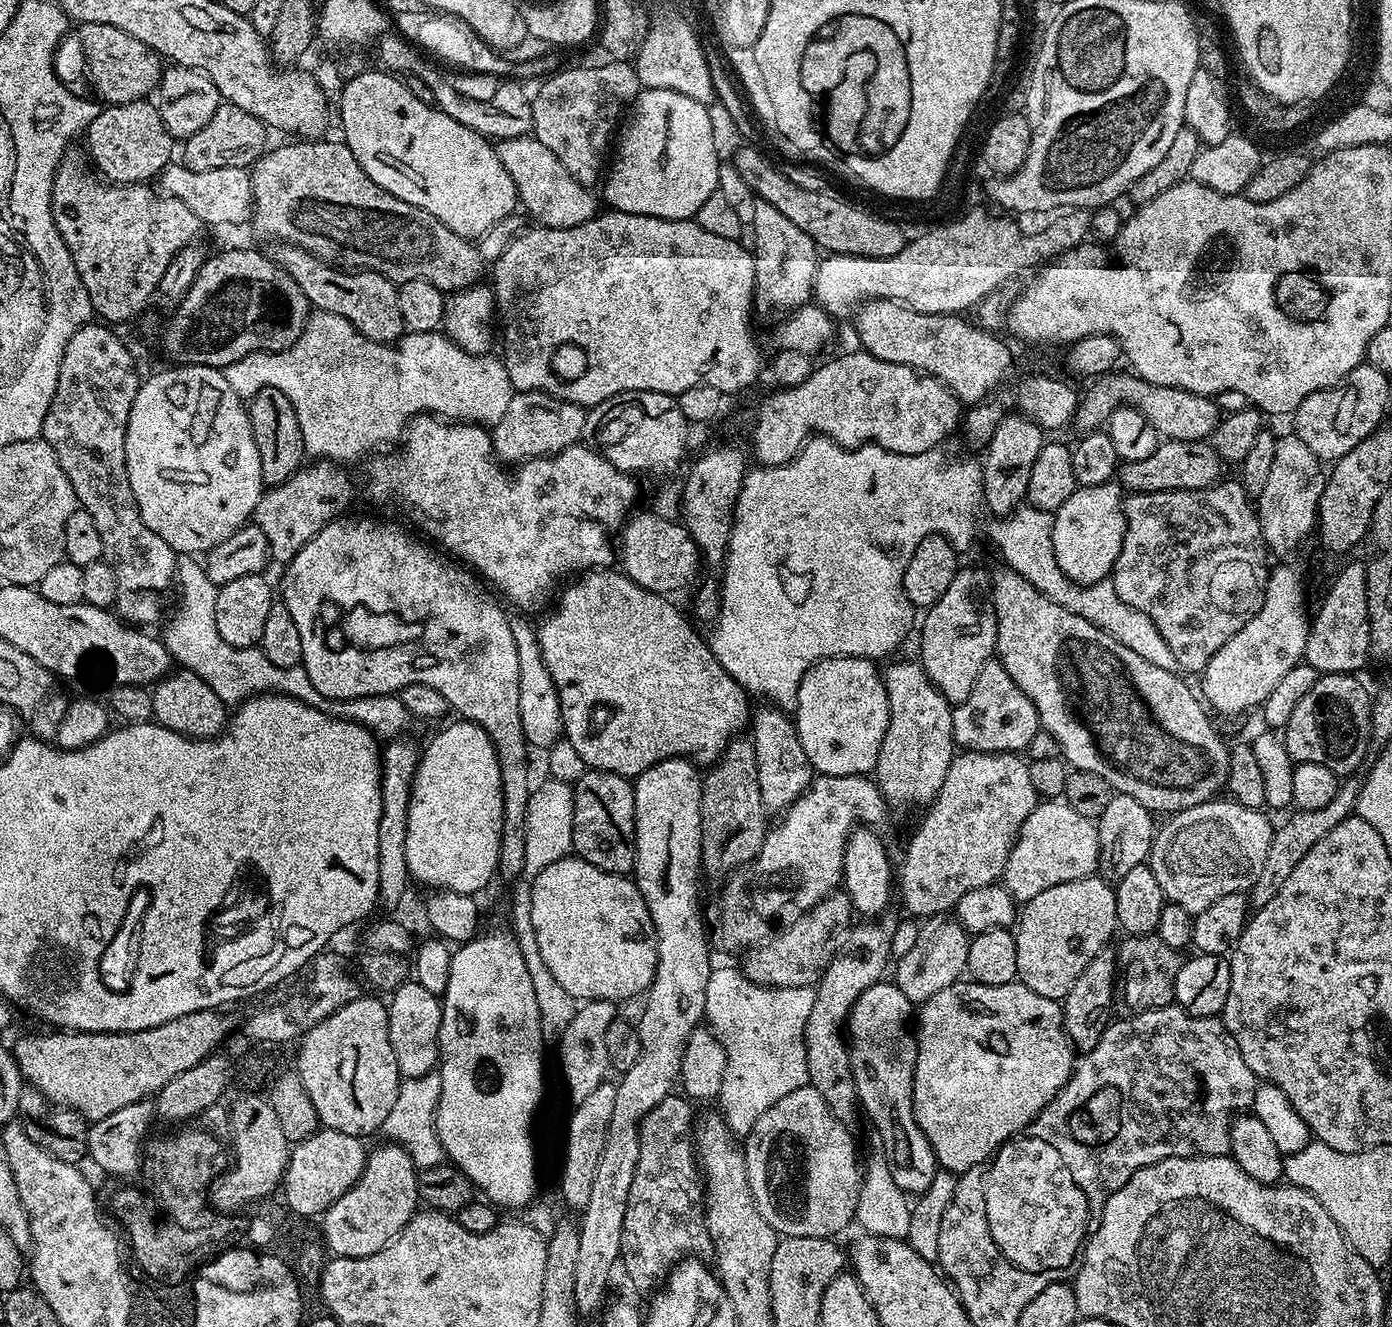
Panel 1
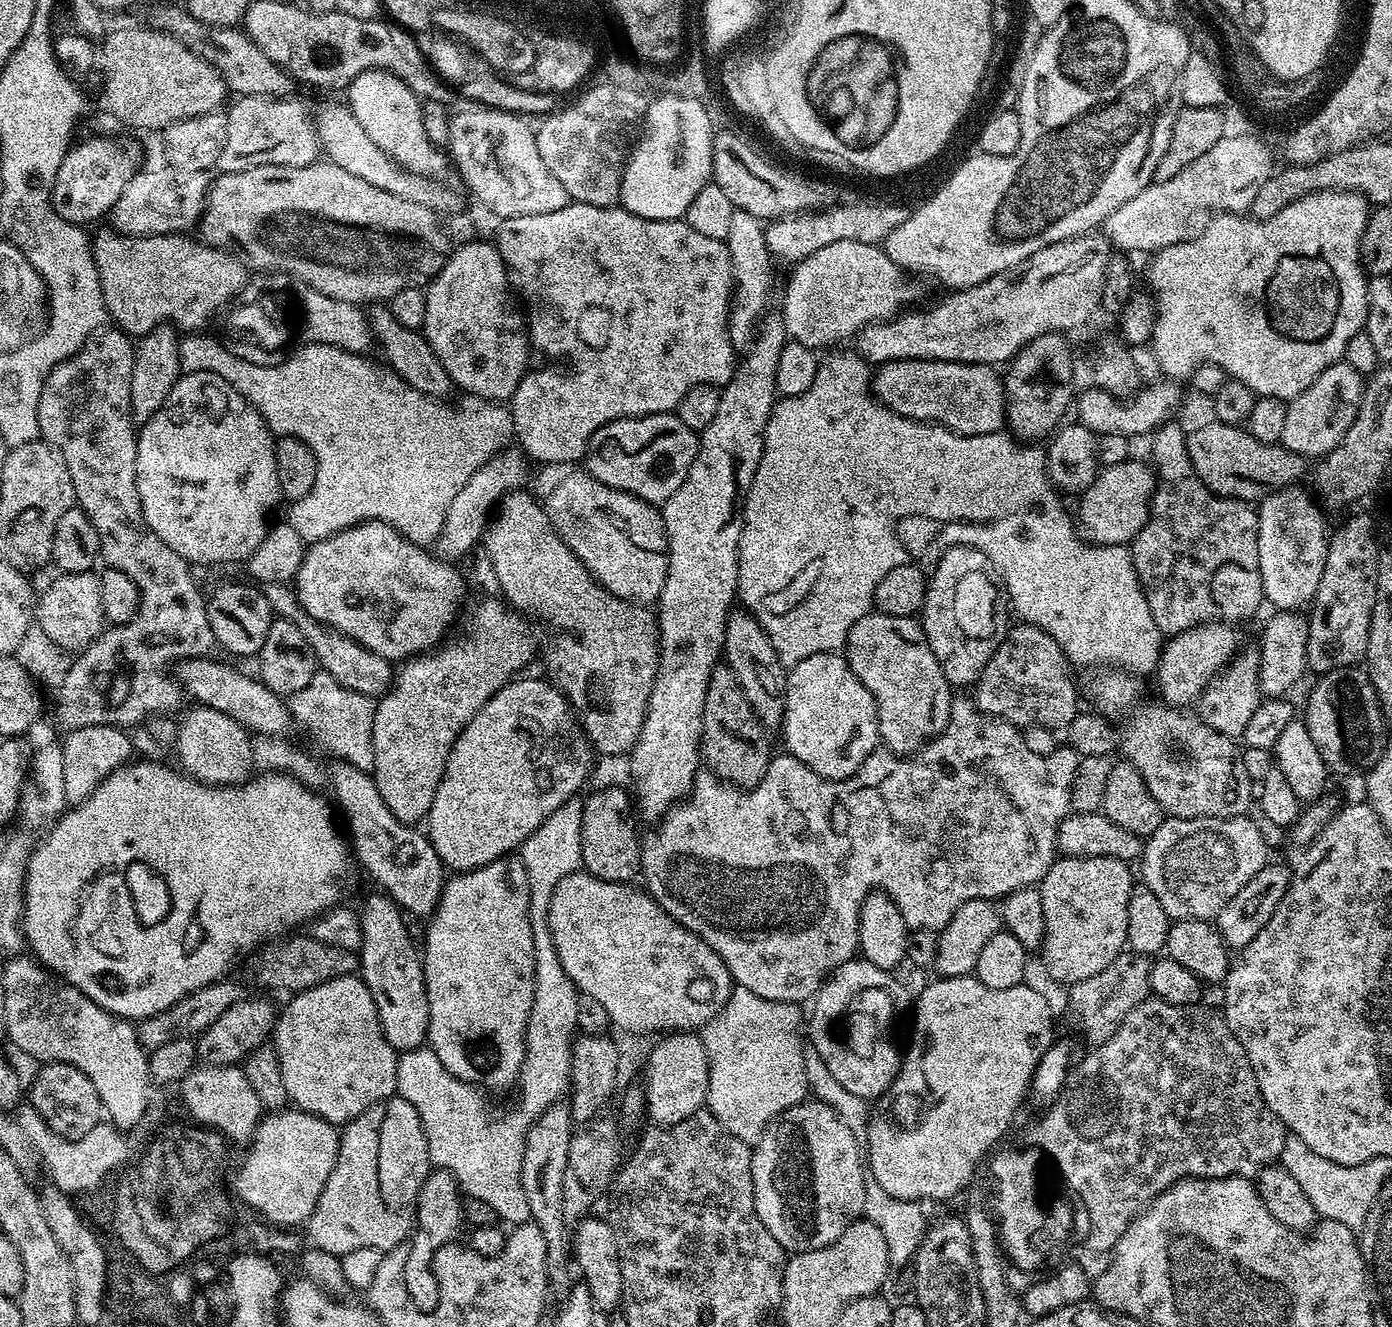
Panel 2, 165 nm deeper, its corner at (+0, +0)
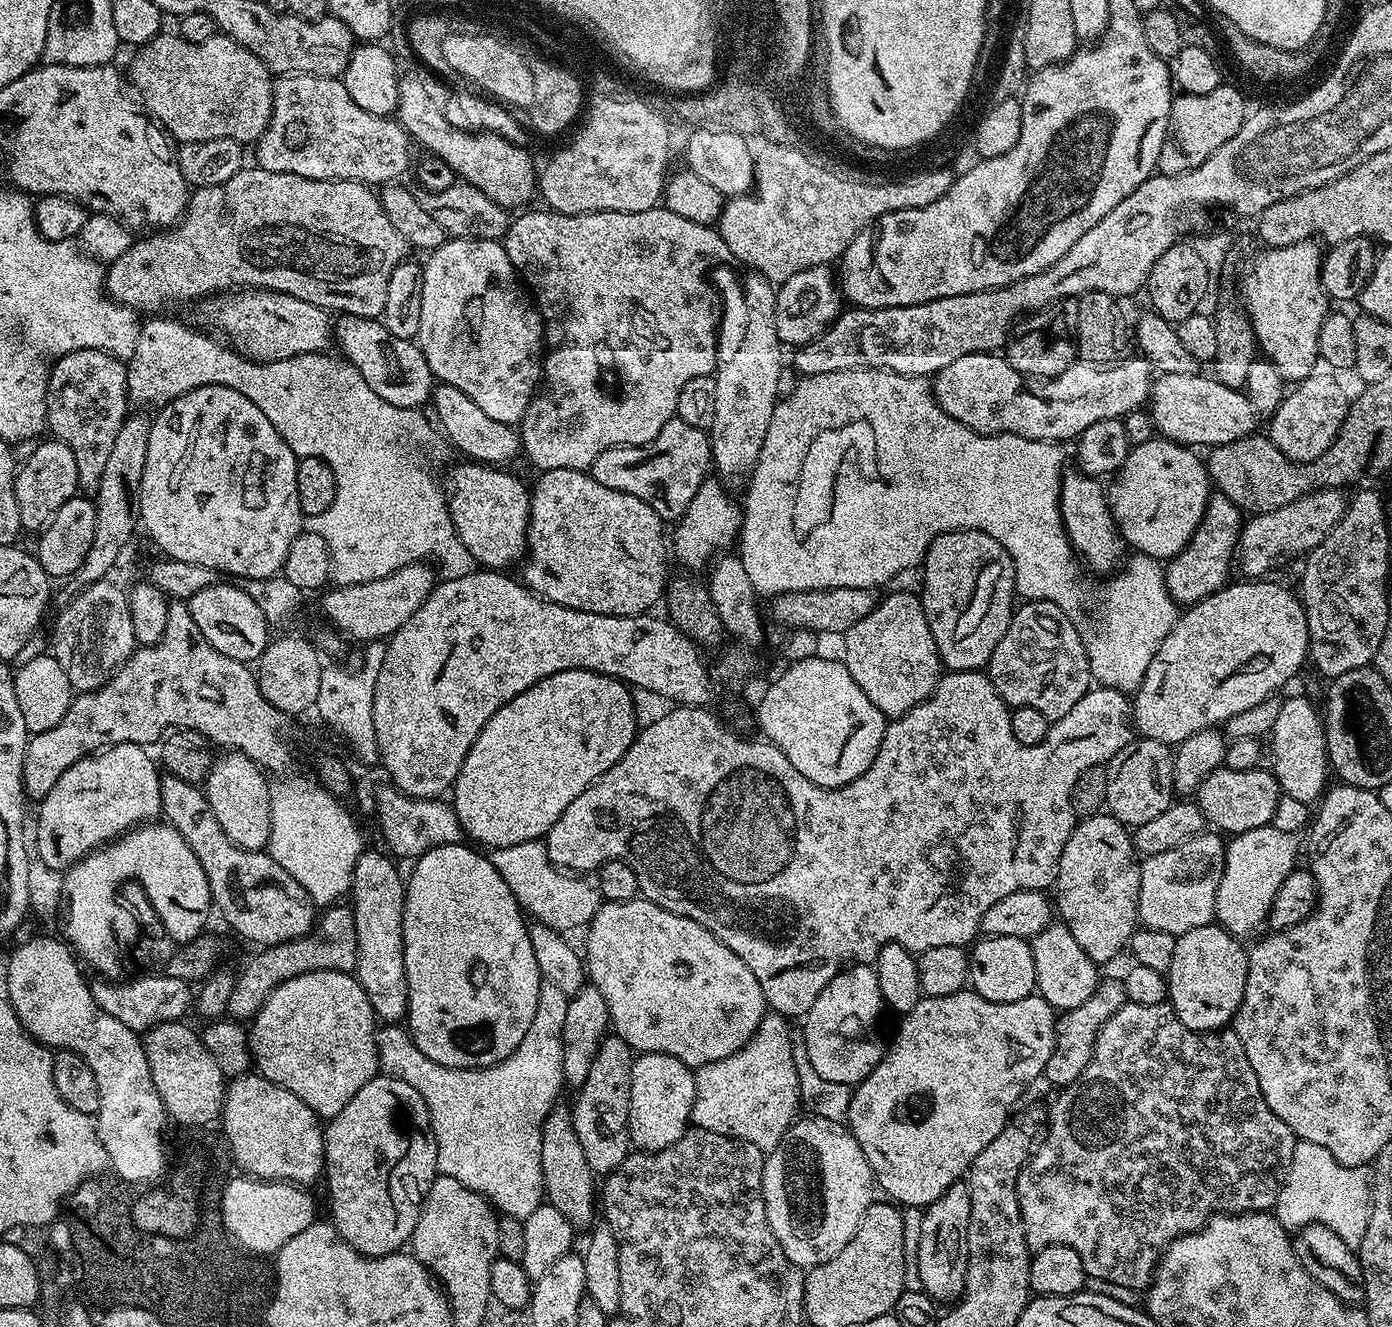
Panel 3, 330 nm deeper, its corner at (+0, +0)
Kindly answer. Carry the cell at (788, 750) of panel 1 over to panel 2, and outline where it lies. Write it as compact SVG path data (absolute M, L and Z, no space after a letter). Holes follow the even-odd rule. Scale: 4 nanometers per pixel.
M736 610L729 615L722 656L726 664L728 660L727 667L742 686L742 694L746 694L746 702L750 702L760 725L770 732L774 728L779 729L784 722L786 676L766 630L751 612Z

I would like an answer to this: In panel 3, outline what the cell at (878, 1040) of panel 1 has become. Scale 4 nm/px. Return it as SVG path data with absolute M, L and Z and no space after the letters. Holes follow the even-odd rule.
M866 964L845 967L830 981L814 998L814 1006L810 1006L807 1016L802 1023L805 1028L806 1052L810 1063L818 1074L827 1081L855 1086L868 1075L871 1068L884 1057L885 1041L880 1041L880 1011L885 1011L884 995L880 992L875 967ZM824 1016L836 1016L832 1024L832 1032L828 1032L828 1020Z

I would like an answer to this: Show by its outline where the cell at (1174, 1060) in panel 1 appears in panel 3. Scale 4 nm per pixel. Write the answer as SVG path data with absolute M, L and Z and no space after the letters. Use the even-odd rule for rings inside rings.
M1125 1002L1117 1012L1109 1018L1106 1026L1102 1026L1102 1030L1096 1039L1094 1046L1094 1054L1092 1061L1086 1066L1086 1070L1082 1070L1082 1074L1076 1081L1067 1088L1063 1089L1055 1097L1060 1101L1060 1104L1051 1101L1051 1104L1056 1108L1056 1128L1052 1129L1052 1144L1048 1144L1048 1148L1044 1148L1044 1156L1040 1156L1040 1160L1036 1160L1036 1164L1029 1164L1032 1167L1032 1172L1028 1172L1028 1184L1024 1184L1024 1174L1019 1172L1018 1176L1018 1200L1020 1208L1020 1217L1023 1220L1024 1237L1026 1238L1029 1249L1037 1252L1045 1249L1048 1245L1068 1245L1072 1250L1077 1251L1078 1256L1082 1259L1083 1269L1089 1277L1102 1278L1111 1284L1118 1286L1126 1286L1137 1290L1147 1289L1152 1283L1154 1269L1160 1262L1161 1256L1164 1255L1165 1247L1177 1240L1180 1236L1185 1236L1187 1232L1197 1232L1203 1228L1214 1214L1239 1214L1242 1212L1268 1212L1275 1209L1276 1199L1280 1193L1280 1186L1284 1183L1284 1173L1288 1171L1292 1155L1294 1154L1294 1146L1298 1143L1296 1135L1290 1130L1290 1126L1286 1126L1286 1122L1282 1122L1282 1118L1278 1118L1278 1114L1274 1114L1266 1106L1266 1098L1262 1094L1262 1090L1258 1086L1258 1078L1254 1074L1254 1066L1250 1066L1250 1058L1246 1058L1246 1050L1242 1046L1242 1042L1236 1036L1235 1031L1224 1030L1219 1034L1215 1032L1191 1032L1186 1026L1182 1026L1182 1022L1178 1018L1178 1014L1172 1009L1172 1005L1165 1002L1163 1004L1155 1004L1154 1006L1142 1006L1141 1004L1130 1004Z

